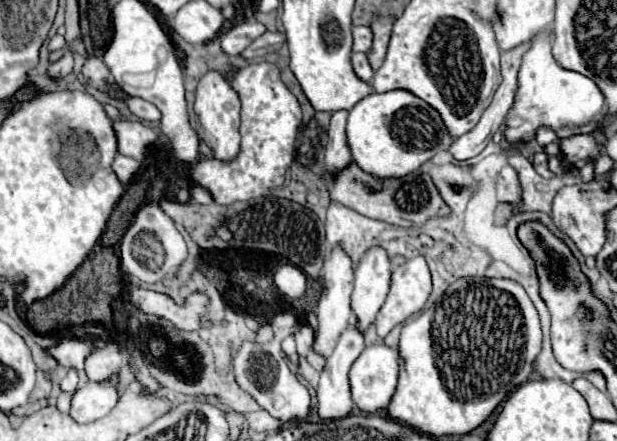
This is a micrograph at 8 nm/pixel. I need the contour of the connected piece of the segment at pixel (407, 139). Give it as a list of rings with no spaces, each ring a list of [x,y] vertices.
[[[409,90],[373,92],[359,100],[349,110],[347,138],[353,162],[365,172],[377,174],[377,178],[401,178],[401,174],[411,174],[453,142],[439,112]]]

